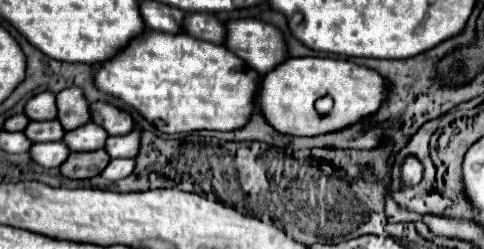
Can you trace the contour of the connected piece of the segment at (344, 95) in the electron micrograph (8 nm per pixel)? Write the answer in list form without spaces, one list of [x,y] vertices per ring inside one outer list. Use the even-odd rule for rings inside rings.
[[[287,58],[261,76],[255,104],[259,114],[277,132],[289,136],[317,136],[341,130],[349,124],[355,124],[363,116],[373,114],[381,106],[383,90],[385,80],[365,66],[333,58]],[[325,94],[333,96],[335,106],[327,116],[319,116],[313,104]]]

